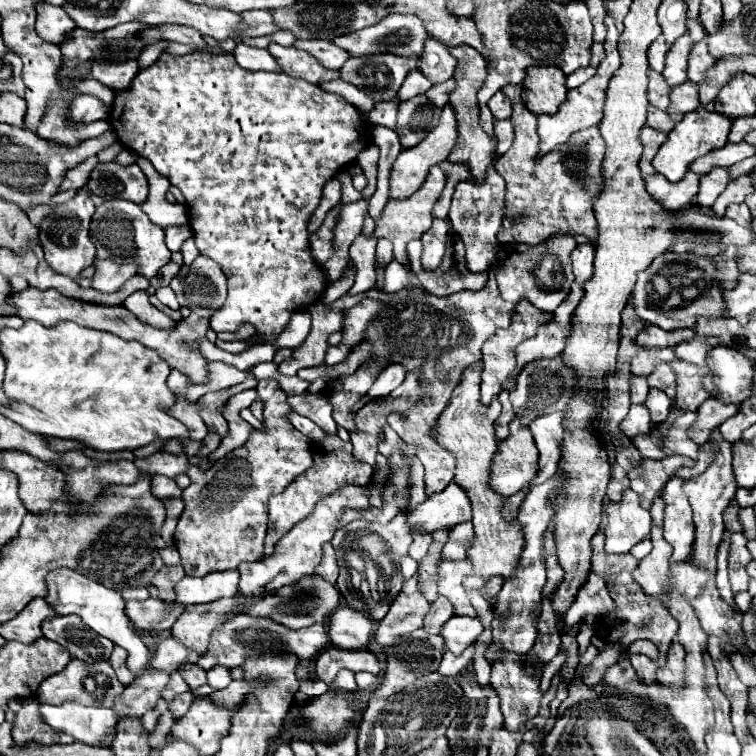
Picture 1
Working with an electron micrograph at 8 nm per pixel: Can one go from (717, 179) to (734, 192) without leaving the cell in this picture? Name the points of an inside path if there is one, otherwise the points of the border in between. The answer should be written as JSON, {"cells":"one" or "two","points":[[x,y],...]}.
{"cells":"two","points":[[710,211],[716,198],[725,190],[731,179]]}

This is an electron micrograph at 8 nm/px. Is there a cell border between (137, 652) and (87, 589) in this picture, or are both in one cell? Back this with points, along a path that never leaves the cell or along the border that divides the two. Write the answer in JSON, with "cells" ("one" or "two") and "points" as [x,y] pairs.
{"cells":"one","points":[[116,617]]}

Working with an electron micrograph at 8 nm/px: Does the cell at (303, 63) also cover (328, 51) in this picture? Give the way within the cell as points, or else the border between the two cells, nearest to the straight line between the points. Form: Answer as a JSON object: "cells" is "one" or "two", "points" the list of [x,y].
{"cells":"two","points":[[294,45],[294,48],[305,50],[308,54],[311,54],[322,66],[325,66],[327,69],[340,71]]}

